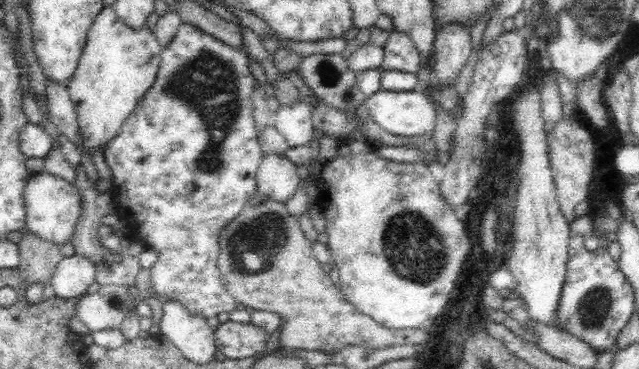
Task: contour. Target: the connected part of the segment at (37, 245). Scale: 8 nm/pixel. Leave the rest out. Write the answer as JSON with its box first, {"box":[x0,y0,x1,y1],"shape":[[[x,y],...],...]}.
{"box":[16,231,64,285],"shape":[[[24,231],[24,236],[17,247],[19,261],[16,269],[28,285],[49,282],[56,266],[64,257],[55,244],[27,231]]]}

